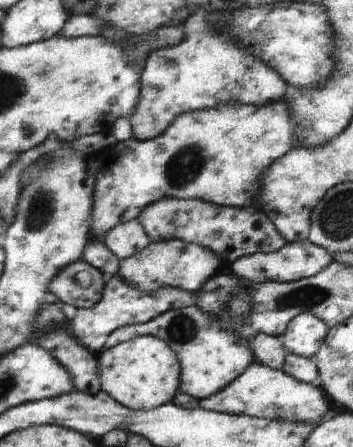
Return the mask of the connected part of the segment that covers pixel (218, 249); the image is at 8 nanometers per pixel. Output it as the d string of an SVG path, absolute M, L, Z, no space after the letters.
M166 197L149 204L137 220L151 242L183 240L187 244L197 244L215 252L225 263L233 263L256 253L275 252L286 243L273 222L256 204L238 208L207 203L200 199Z

